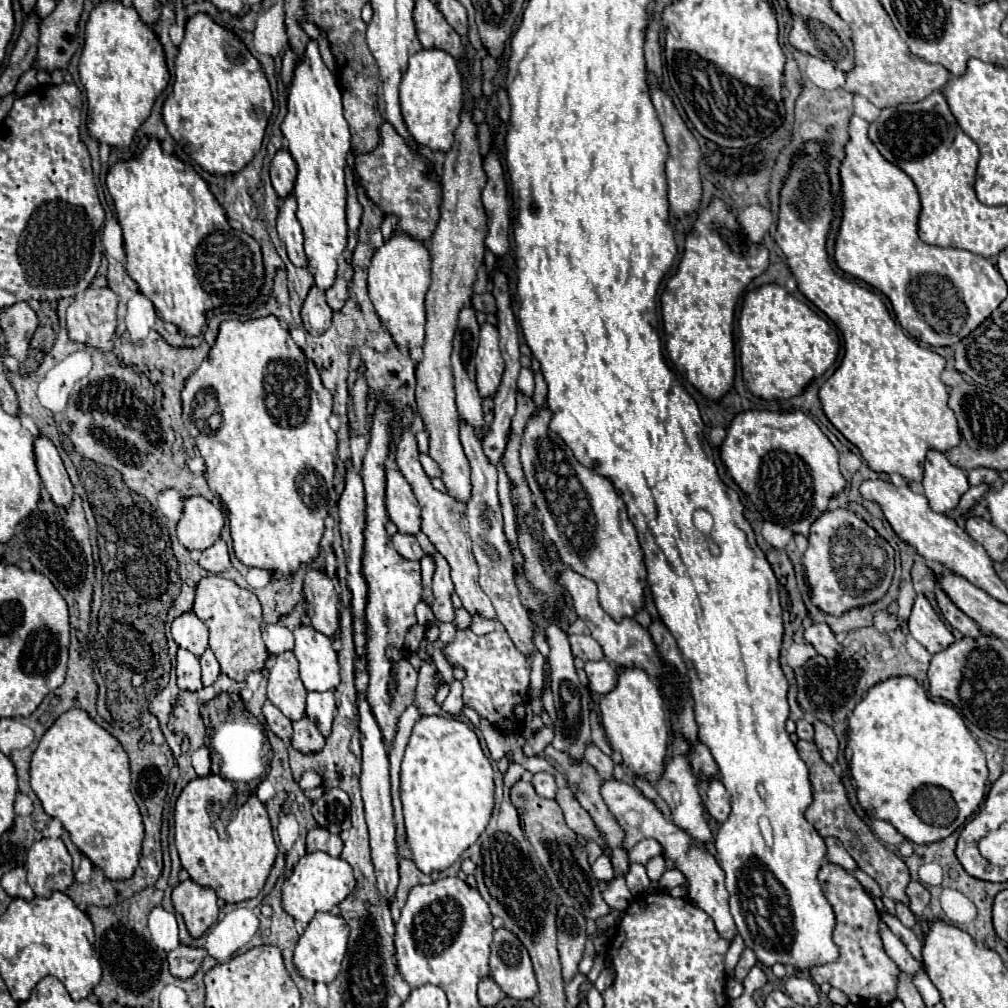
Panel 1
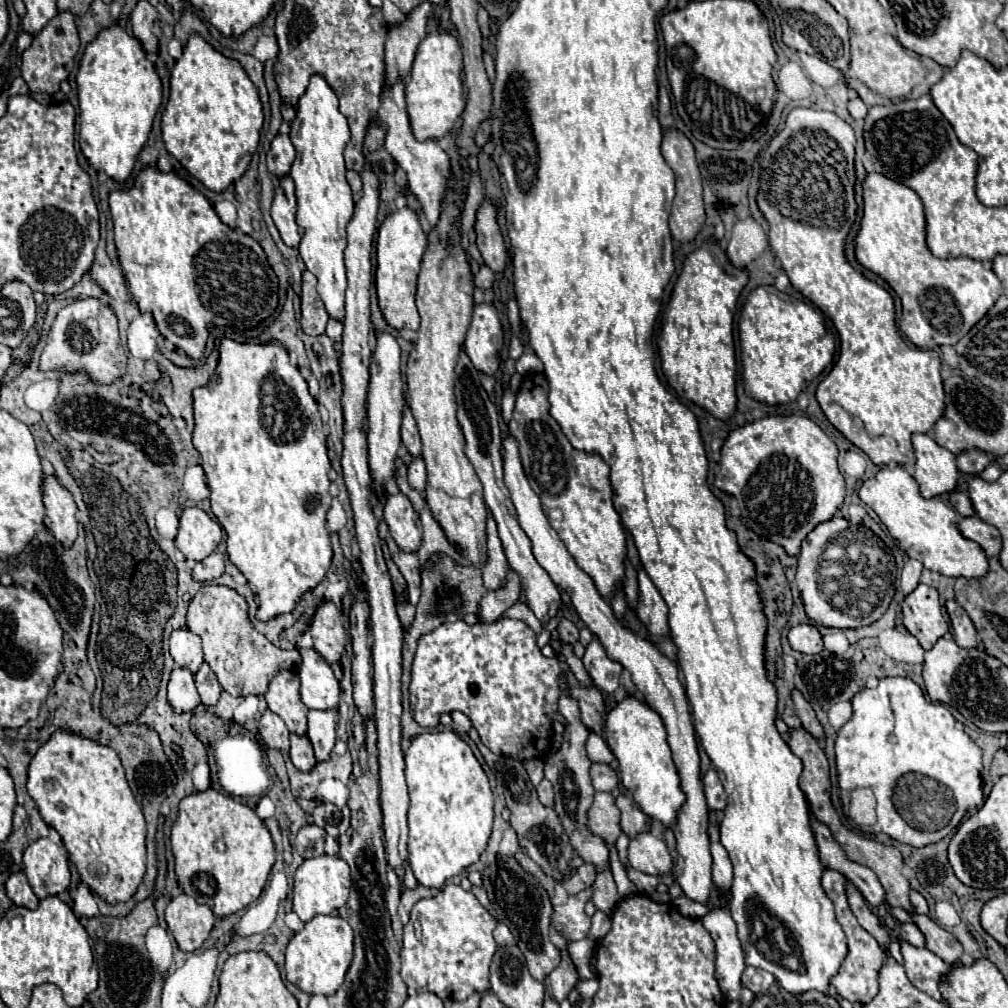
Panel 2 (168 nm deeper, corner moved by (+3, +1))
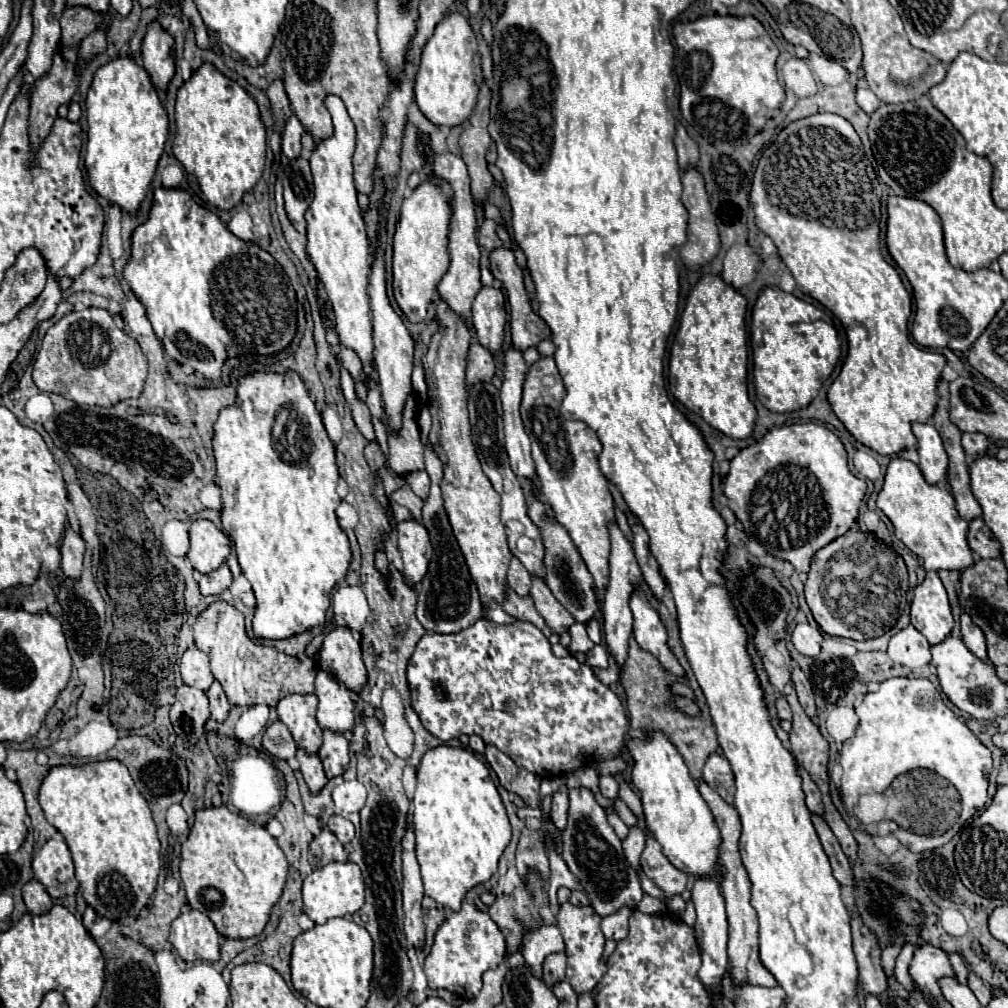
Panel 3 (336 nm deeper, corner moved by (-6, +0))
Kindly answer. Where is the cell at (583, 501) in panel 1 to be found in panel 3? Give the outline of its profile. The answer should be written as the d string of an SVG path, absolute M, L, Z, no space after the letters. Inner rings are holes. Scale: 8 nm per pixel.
M540 358L526 372L520 414L526 434L532 442L532 458L536 464L538 480L542 484L542 494L550 502L558 522L570 532L570 538L578 546L596 588L606 588L610 574L610 536L606 524L614 522L614 500L608 490L608 480L598 466L598 452L602 450L602 444L584 422L566 420L560 414L560 402L564 394L566 388L562 376L558 374L554 358Z

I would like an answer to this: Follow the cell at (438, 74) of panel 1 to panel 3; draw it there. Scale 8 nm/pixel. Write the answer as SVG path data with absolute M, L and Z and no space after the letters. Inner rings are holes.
M452 12L438 22L434 34L428 38L422 50L422 62L418 68L418 78L414 86L416 102L422 114L436 126L458 126L466 122L476 106L476 96L480 88L480 76L476 62L480 62L478 38L472 30L468 18L460 12Z

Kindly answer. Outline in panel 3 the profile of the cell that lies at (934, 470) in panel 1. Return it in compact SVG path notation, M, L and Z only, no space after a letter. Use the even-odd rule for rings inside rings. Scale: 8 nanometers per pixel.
M914 422L912 424L914 436L918 440L918 456L920 456L920 470L930 484L940 484L946 480L948 470L948 454L942 446L942 438L938 430L928 422Z

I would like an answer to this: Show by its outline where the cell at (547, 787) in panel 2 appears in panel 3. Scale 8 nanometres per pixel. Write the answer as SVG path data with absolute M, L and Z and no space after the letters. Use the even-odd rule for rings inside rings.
M566 790L554 792L554 800L552 800L552 822L554 822L554 826L558 826L558 830L564 830L566 818L568 818L568 794L566 794Z

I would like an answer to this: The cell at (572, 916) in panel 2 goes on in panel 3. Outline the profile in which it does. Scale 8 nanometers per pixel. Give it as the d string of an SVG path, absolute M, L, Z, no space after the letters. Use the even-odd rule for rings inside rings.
M566 902L560 906L556 926L562 932L564 942L566 942L564 954L568 958L568 964L566 964L564 982L568 982L576 994L592 992L592 988L600 982L602 974L606 972L606 962L602 960L604 958L604 934L600 930L600 916L594 914L592 906L578 908L578 906L572 906L570 902Z

